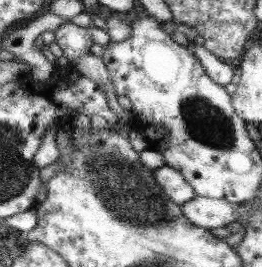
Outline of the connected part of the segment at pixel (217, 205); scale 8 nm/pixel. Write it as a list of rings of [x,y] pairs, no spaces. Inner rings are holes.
[[[194,195],[179,207],[190,224],[206,230],[224,227],[236,220],[236,205],[222,199]]]

